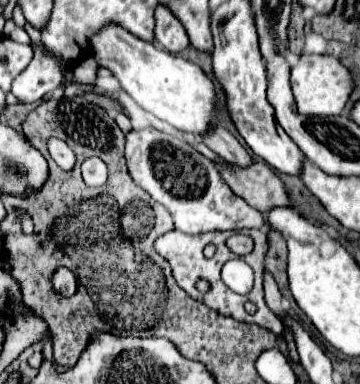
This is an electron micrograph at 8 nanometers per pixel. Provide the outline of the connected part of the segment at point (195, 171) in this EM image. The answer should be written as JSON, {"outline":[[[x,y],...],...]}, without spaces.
{"outline":[[[155,128],[131,130],[125,134],[125,140],[125,160],[135,184],[171,212],[175,230],[195,236],[213,230],[263,228],[263,214],[235,196],[221,176],[217,176],[211,160],[195,152],[187,142]]]}

